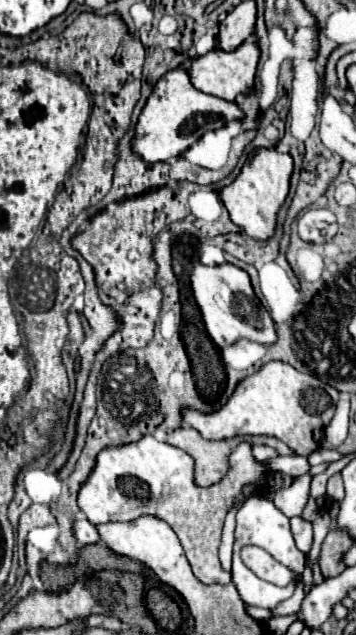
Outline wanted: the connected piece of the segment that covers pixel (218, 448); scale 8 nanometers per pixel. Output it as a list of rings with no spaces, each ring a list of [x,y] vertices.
[[[182,426],[168,434],[168,444],[176,448],[184,448],[196,462],[194,476],[198,486],[212,486],[228,472],[228,456],[230,452],[240,444],[268,444],[278,450],[278,454],[294,454],[286,444],[282,444],[278,438],[270,436],[242,436],[242,438],[230,438],[230,440],[206,440],[200,436],[198,430],[190,426]]]

